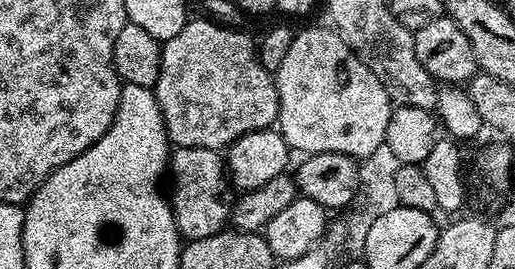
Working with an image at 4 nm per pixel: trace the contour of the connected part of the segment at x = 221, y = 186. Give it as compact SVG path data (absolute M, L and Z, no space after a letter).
M204 147L175 148L168 162L168 177L174 180L174 190L169 190L168 200L174 208L178 234L183 239L204 239L227 228L232 208L232 186L223 154L219 150Z

